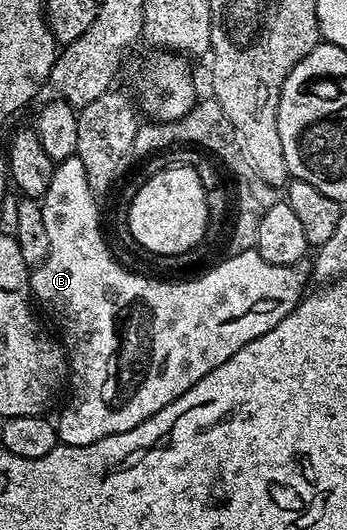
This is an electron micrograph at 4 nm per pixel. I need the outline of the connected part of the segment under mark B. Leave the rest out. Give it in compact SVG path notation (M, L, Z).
M77 157L65 159L55 166L52 173L52 185L48 185L48 193L42 196L40 202L44 213L44 226L48 229L48 257L31 270L30 289L33 298L39 299L43 309L50 314L53 326L56 329L64 329L64 333L60 336L60 343L68 360L71 399L70 404L63 409L62 416L56 419L56 426L59 440L67 447L92 445L109 435L119 435L125 431L136 429L136 425L148 421L148 417L160 413L160 409L164 409L169 403L176 402L184 393L188 393L188 389L192 389L192 385L196 385L196 381L200 381L200 377L208 377L208 373L212 373L212 369L224 365L224 361L228 361L228 357L232 357L232 353L244 349L244 345L248 345L248 341L256 341L256 337L268 333L268 329L272 329L277 323L284 321L284 317L288 317L288 313L292 313L294 308L302 302L304 292L307 290L305 287L306 279L308 283L308 275L307 272L305 275L301 271L303 269L301 266L272 265L268 261L264 261L264 257L260 257L257 250L230 253L223 263L216 264L211 271L204 272L199 279L186 279L183 283L161 283L158 279L145 279L144 276L137 275L136 272L129 271L126 267L121 267L114 260L114 255L110 252L105 237L102 236L102 215L98 212L100 199L99 196L92 193L92 189L88 185L88 173L84 173L84 161L80 161Z

